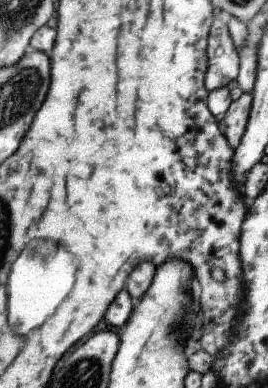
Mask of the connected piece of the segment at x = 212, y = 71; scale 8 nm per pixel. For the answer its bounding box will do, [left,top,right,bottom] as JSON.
[205,17,239,93]

